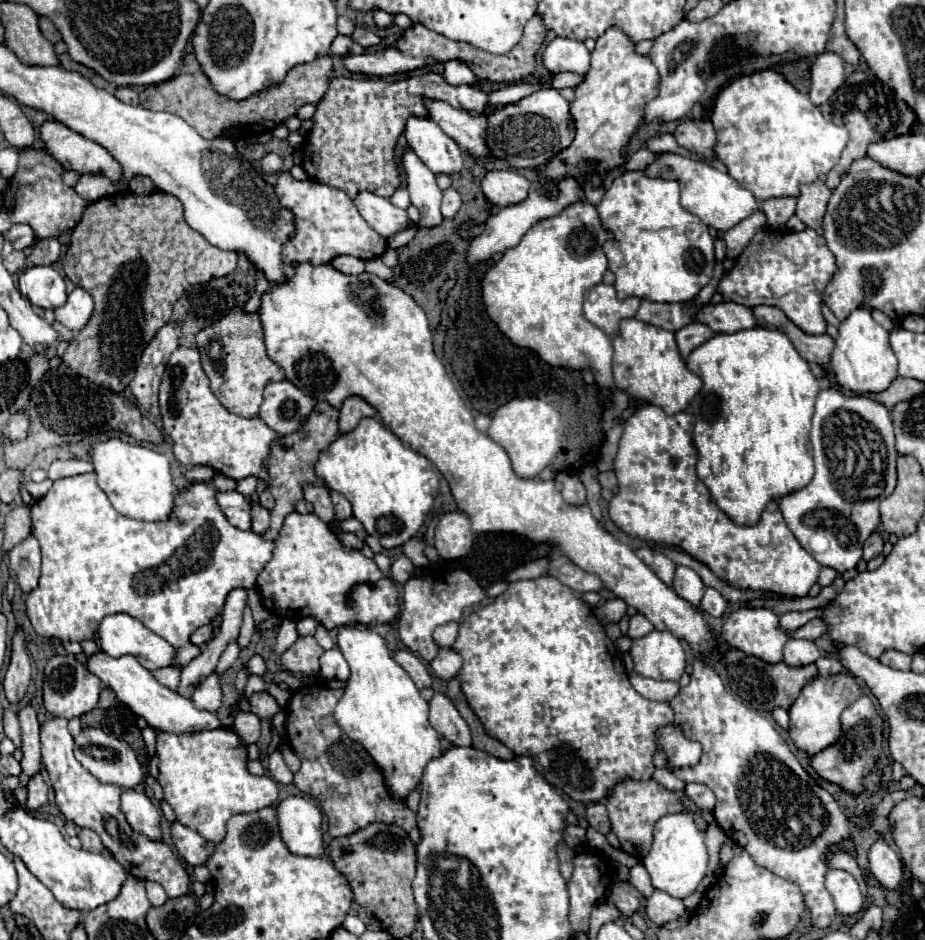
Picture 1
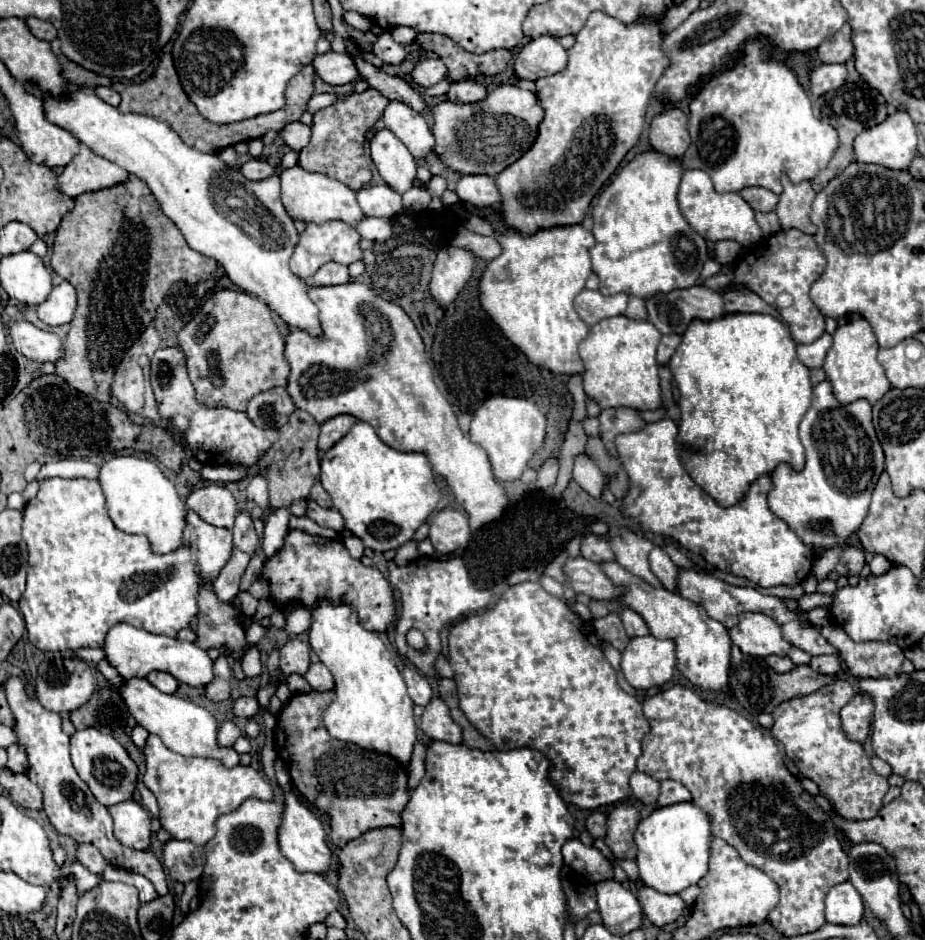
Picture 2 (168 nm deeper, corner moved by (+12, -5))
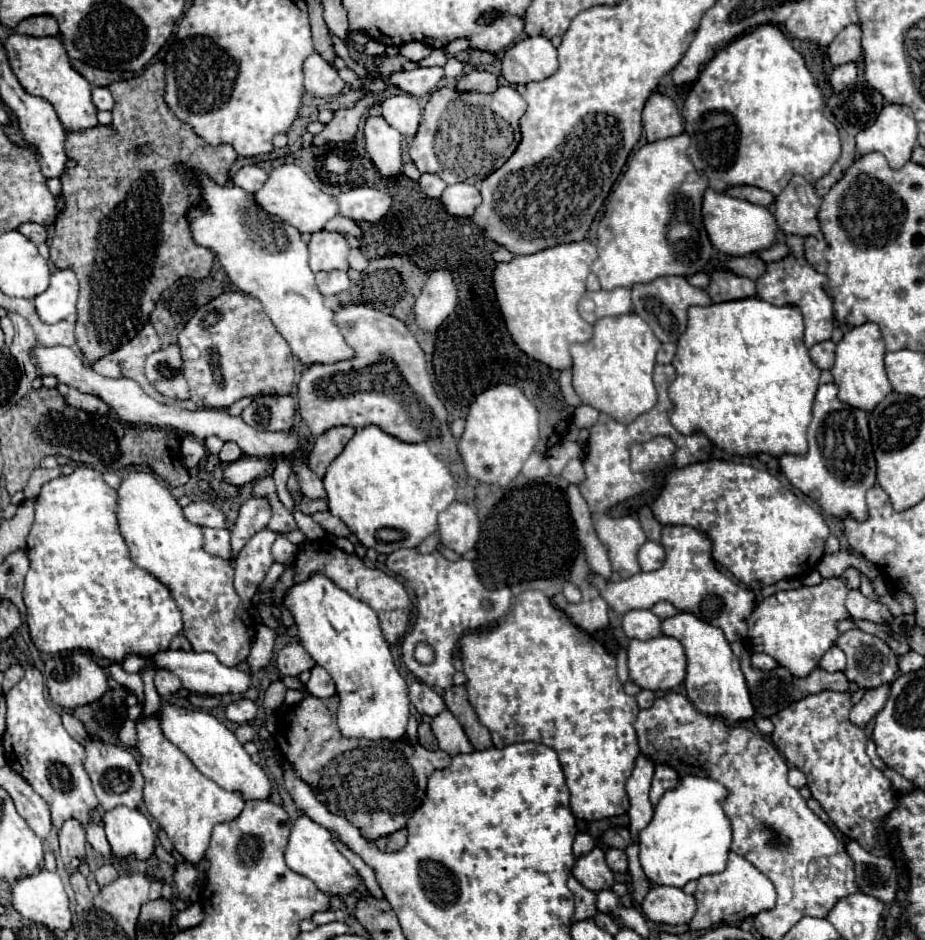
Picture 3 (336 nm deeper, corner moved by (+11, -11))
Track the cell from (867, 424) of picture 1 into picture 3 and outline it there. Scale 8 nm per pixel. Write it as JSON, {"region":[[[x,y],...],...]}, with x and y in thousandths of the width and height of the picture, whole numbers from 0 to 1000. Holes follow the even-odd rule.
{"region":[[[901,407],[885,410],[879,429],[879,446],[875,450],[872,469],[872,482],[842,486],[842,495],[849,510],[862,522],[885,535],[894,548],[901,548],[905,552],[914,552],[914,548],[922,548],[922,552],[935,552],[935,524],[946,516],[948,501],[939,467],[937,439],[909,429],[905,424],[905,412]]]}

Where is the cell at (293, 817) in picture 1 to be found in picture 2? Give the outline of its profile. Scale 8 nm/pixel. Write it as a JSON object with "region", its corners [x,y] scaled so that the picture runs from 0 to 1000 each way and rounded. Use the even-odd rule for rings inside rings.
{"region":[[[302,806],[297,810],[297,824],[299,832],[308,843],[307,861],[305,861],[305,876],[301,880],[301,899],[305,910],[320,922],[320,927],[339,927],[339,929],[350,929],[357,922],[359,916],[359,905],[352,899],[352,884],[344,869],[329,859],[318,841],[314,837],[314,824],[307,816],[307,812]]]}

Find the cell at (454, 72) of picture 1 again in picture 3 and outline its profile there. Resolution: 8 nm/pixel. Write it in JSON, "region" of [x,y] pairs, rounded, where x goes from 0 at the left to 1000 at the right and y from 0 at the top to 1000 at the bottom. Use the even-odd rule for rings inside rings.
{"region":[[[453,71],[446,76],[425,76],[421,88],[442,101],[459,101],[472,95],[479,82],[479,71]]]}

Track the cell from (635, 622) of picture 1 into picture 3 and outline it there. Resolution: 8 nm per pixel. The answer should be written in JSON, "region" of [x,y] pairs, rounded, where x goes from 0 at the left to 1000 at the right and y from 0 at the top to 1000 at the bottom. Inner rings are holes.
{"region":[[[702,648],[680,650],[674,656],[674,671],[680,680],[706,680],[715,678],[715,656]]]}

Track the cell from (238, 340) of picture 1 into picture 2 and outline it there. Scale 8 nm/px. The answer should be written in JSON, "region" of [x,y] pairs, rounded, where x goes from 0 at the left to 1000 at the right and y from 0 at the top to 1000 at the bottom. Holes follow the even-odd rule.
{"region":[[[236,310],[231,312],[218,331],[192,354],[192,369],[201,378],[203,399],[212,414],[212,424],[223,433],[246,433],[253,437],[266,437],[268,427],[285,414],[309,412],[311,407],[311,386],[307,384],[307,356],[303,354],[292,329],[279,316],[266,310]]]}

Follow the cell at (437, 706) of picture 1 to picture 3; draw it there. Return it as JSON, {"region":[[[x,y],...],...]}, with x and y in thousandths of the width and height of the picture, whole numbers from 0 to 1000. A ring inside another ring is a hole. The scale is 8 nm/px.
{"region":[[[481,754],[477,761],[472,761],[468,765],[466,773],[468,773],[468,780],[470,780],[472,788],[475,788],[475,797],[481,799],[481,801],[485,801],[488,805],[514,799],[511,793],[507,790],[505,782],[503,782],[498,769],[490,763],[488,756]]]}

